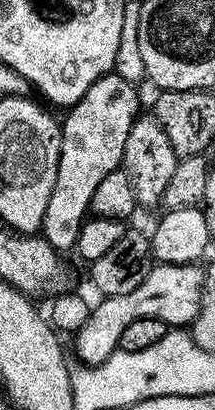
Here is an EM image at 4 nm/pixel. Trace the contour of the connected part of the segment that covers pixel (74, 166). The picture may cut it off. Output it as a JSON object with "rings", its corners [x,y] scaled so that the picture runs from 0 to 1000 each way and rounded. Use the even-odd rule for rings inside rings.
{"rings":[[[549,176],[484,180],[344,259],[279,300],[284,378],[256,429],[256,459],[237,488],[219,488],[219,517],[200,527],[186,568],[270,615],[335,612],[358,595],[386,534],[419,520],[423,478],[460,459],[460,439],[563,405],[572,359],[591,332],[660,276],[656,239],[637,220]]]}

